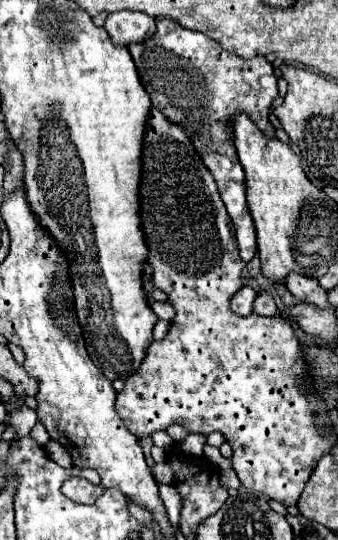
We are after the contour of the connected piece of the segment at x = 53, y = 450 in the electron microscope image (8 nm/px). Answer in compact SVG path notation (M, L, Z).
M51 440L51 442L45 446L45 452L47 452L47 454L49 454L49 458L51 458L51 460L55 460L59 466L63 466L63 468L71 468L71 466L73 466L71 456L67 454L67 450L65 450L59 442Z

